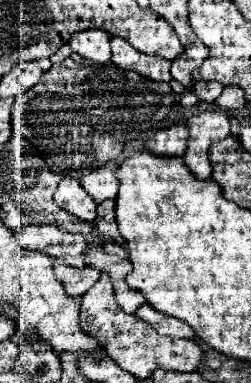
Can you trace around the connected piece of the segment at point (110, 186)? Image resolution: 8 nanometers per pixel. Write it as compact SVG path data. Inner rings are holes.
M114 160L107 162L97 169L91 169L89 173L85 173L79 183L83 185L83 189L93 197L95 203L101 203L105 199L115 199L117 197L117 189L119 189L119 181L115 177L115 169L119 165Z

